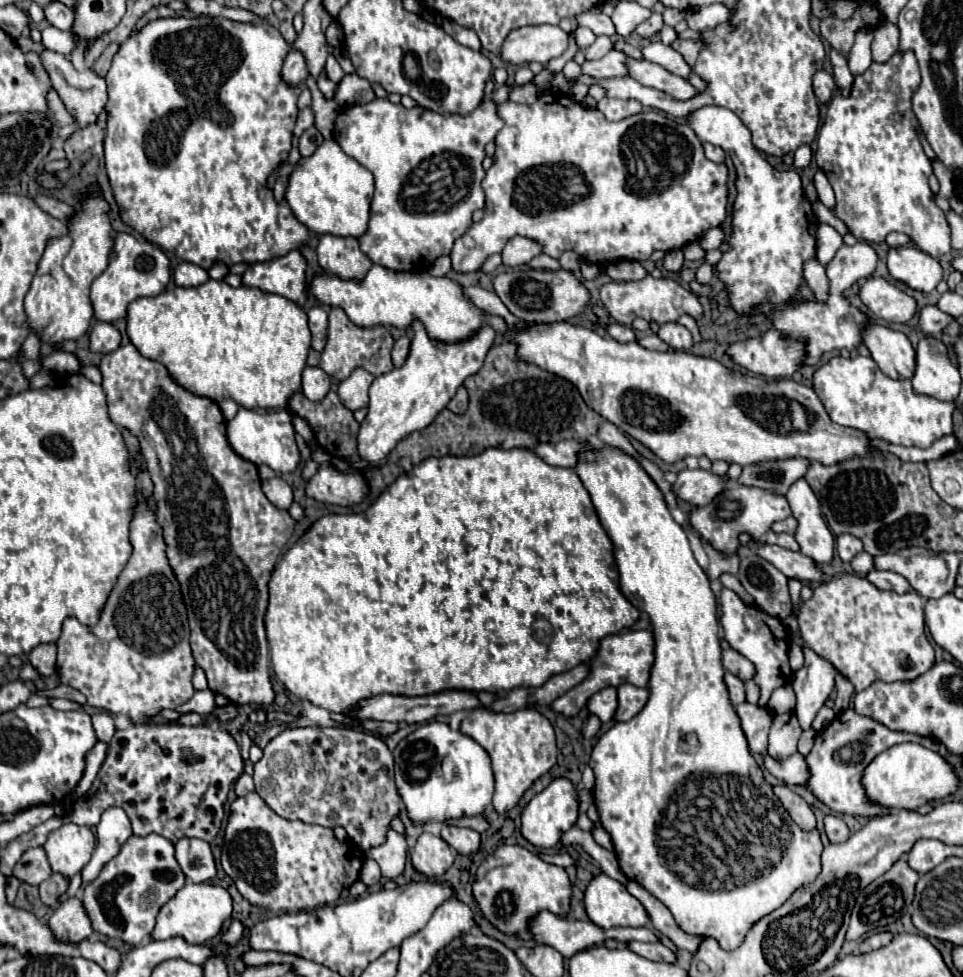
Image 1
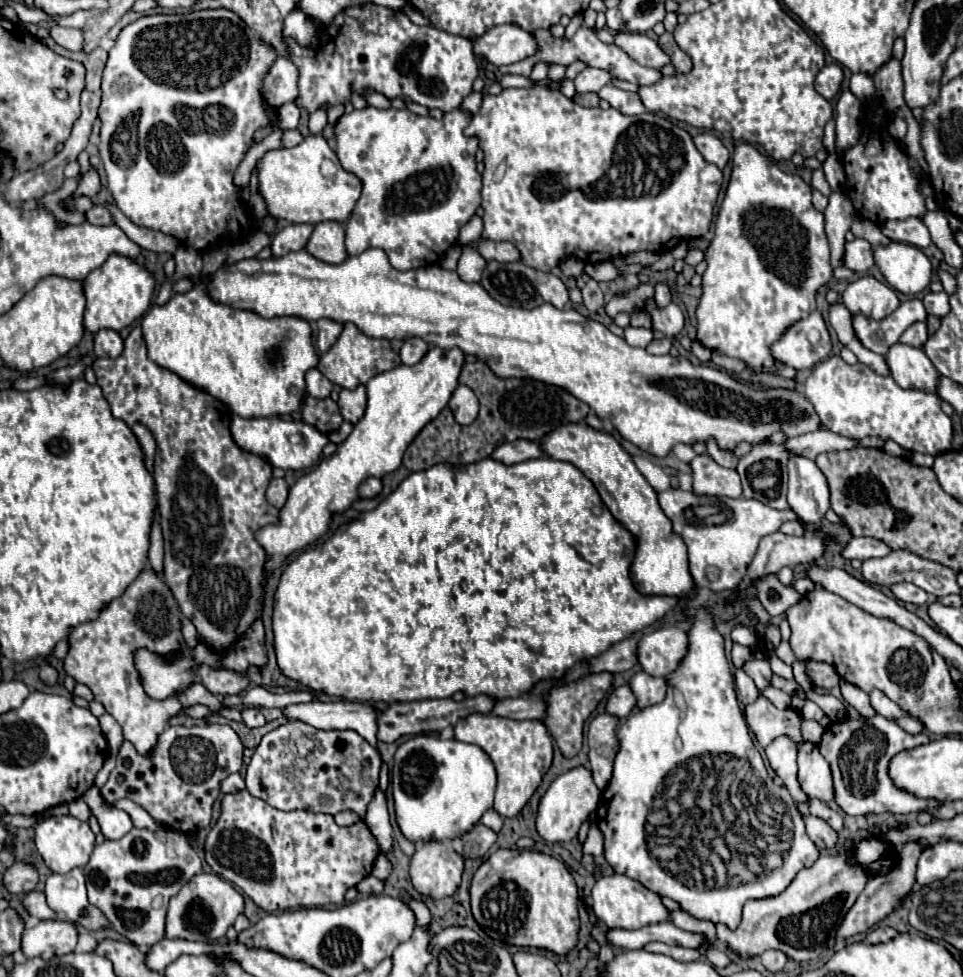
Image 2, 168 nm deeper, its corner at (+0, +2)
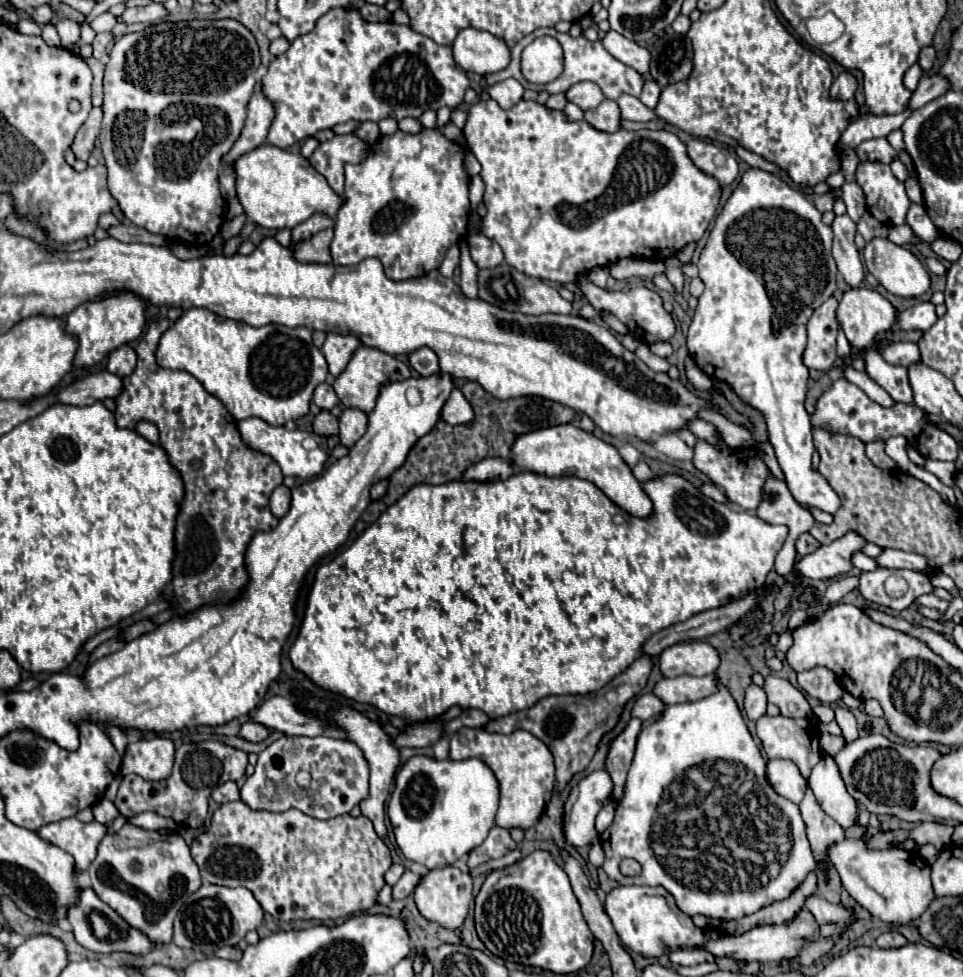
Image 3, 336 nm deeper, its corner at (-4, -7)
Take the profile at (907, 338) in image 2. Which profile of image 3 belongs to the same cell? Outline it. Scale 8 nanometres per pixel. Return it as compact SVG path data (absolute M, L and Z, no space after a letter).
M891 343L881 355L887 363L903 365L903 367L909 367L921 359L917 343Z

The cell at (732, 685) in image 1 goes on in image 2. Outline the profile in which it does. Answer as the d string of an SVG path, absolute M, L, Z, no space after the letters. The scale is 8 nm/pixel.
M743 670L735 672L735 684L737 684L737 696L743 704L751 704L759 698L759 690L757 690L755 682Z

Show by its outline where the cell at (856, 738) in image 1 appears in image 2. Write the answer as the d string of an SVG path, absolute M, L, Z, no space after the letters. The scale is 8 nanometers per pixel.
M879 714L871 720L849 718L847 722L833 722L825 728L825 734L819 742L819 752L831 764L833 784L835 784L835 802L845 810L845 814L909 814L921 810L933 810L941 802L933 798L917 798L907 790L893 786L889 778L889 762L901 750L911 750L921 744L927 744L927 734L907 734L895 722L881 718Z

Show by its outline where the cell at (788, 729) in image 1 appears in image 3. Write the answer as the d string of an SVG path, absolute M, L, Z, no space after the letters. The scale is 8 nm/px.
M769 759L767 777L771 787L785 799L793 803L801 803L807 791L807 781L797 769L797 765L789 759Z

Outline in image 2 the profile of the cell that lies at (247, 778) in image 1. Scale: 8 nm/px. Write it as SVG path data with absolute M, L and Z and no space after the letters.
M229 774L223 782L221 782L221 792L229 794L229 792L239 792L245 788L245 780L241 778L241 774Z

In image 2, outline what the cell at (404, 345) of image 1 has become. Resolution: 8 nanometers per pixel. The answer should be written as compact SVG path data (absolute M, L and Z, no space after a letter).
M407 338L403 342L403 348L401 348L399 356L401 356L403 364L417 364L417 362L423 360L427 350L429 350L429 344L423 342L421 338Z

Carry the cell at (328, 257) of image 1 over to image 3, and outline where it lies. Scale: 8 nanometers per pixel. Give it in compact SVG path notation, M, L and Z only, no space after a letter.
M325 229L319 231L317 235L313 235L309 241L299 243L295 247L295 259L303 261L303 263L331 263L331 251L329 245L333 241L333 229Z

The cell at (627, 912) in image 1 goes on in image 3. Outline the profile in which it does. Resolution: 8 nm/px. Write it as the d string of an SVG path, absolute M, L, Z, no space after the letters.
M647 885L615 887L613 891L607 893L603 907L621 943L645 957L659 957L677 947L701 947L709 939L721 937L721 933L715 929L697 929L691 923L691 919L675 907L673 897L663 887L647 887Z

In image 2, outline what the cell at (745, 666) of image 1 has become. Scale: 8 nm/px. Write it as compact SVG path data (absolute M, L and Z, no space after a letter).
M765 658L749 660L749 662L743 666L743 670L753 678L753 682L757 684L759 690L765 690L765 688L769 686L769 682L771 682L771 676L773 676L771 666L769 666L769 662L767 662Z

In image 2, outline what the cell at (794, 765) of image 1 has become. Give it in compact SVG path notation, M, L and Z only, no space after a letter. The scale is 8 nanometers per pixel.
M805 742L799 750L799 782L809 798L819 798L823 802L835 798L829 762L811 742Z

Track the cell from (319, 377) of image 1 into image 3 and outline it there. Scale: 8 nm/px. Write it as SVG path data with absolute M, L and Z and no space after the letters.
M321 383L321 385L317 385L317 389L313 393L313 403L319 409L331 409L339 403L339 399L337 399L337 395L329 383Z

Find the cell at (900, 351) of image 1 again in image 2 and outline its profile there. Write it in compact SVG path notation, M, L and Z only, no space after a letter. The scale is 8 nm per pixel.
M893 344L887 352L887 364L893 380L905 390L937 390L939 372L921 348L907 344Z

